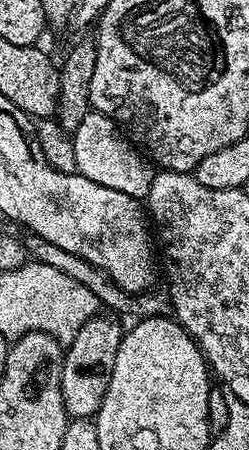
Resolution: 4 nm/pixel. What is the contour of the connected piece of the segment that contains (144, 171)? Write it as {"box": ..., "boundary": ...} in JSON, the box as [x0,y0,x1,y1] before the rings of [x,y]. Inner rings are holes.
{"box":[71,111,153,199],"boundary":[[[90,111],[83,123],[79,123],[79,127],[72,130],[71,136],[78,173],[91,179],[91,183],[112,187],[114,191],[123,191],[123,195],[138,199],[148,198],[153,182],[150,162],[138,152],[134,142],[122,132],[116,121],[102,113]]]}

